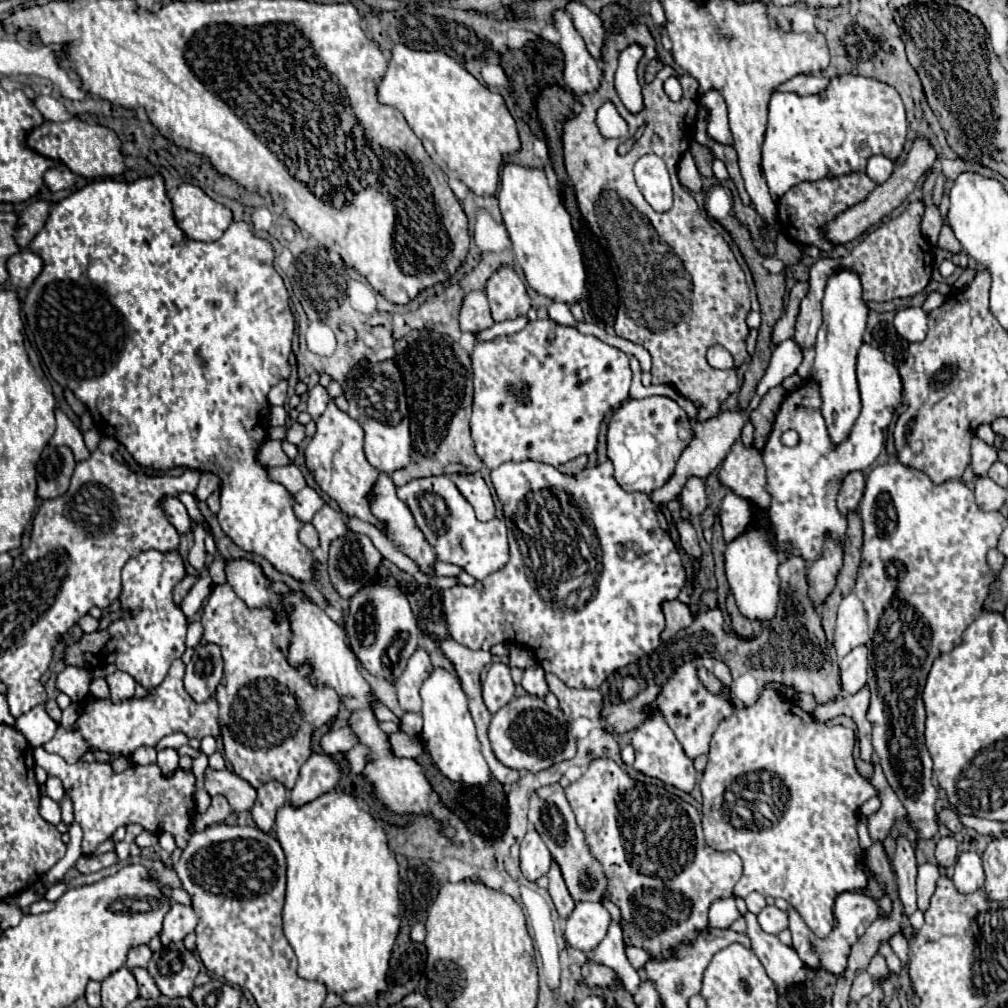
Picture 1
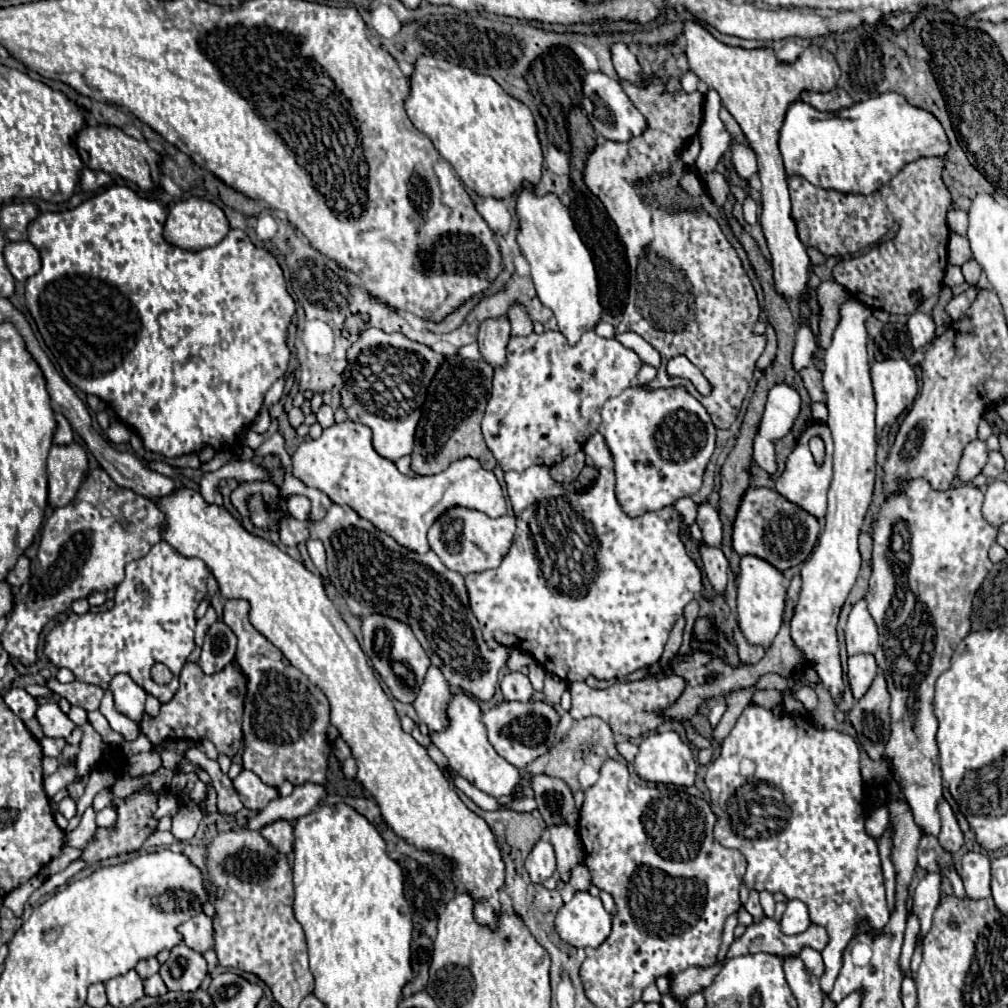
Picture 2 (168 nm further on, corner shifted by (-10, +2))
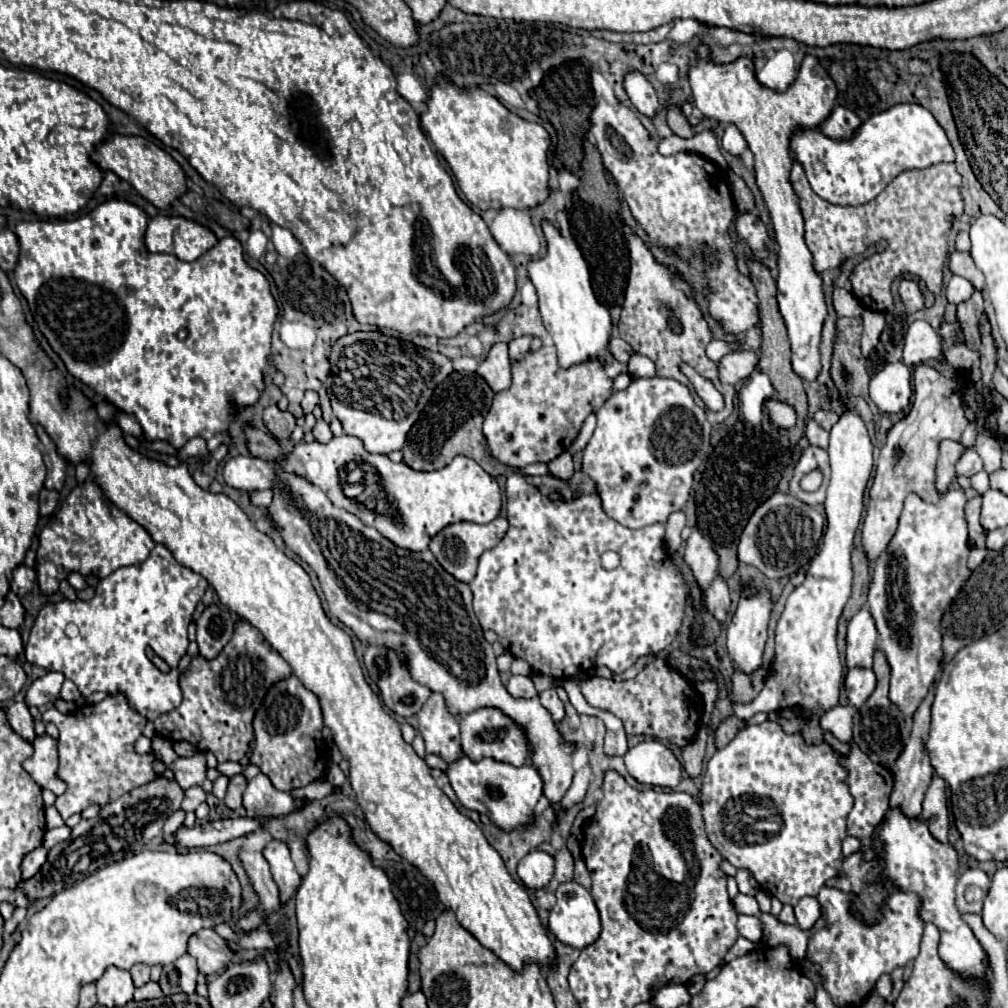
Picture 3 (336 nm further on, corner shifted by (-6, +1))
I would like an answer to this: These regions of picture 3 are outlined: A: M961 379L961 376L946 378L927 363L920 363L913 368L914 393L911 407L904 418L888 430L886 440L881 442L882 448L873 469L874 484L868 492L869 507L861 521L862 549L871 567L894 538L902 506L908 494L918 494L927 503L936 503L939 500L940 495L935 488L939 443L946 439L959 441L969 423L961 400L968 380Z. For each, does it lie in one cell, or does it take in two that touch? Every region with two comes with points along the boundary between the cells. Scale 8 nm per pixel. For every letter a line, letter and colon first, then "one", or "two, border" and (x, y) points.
A: one

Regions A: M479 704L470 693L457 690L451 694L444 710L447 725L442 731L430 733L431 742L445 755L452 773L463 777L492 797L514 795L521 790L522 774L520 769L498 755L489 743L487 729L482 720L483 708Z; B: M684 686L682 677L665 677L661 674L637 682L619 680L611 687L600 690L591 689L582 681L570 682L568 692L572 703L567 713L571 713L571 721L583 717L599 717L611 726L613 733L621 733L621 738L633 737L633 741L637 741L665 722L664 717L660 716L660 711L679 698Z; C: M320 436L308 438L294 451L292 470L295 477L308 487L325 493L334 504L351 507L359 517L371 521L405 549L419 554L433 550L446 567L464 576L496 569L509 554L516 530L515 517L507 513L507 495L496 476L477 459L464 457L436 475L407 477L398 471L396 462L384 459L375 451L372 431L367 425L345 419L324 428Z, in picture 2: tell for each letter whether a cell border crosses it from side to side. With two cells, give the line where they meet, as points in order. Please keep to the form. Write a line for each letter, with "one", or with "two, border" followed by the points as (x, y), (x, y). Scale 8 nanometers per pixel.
A: one
B: one
C: two, border (507, 514), (491, 517), (475, 508), (450, 506), (427, 530), (430, 549)

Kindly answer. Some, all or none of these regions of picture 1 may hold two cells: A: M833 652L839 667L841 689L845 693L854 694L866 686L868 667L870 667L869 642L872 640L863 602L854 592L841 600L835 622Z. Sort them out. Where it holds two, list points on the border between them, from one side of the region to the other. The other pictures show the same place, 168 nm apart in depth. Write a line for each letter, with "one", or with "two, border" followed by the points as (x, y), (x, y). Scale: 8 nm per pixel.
A: two, border (868, 645), (860, 644), (855, 646), (837, 660)

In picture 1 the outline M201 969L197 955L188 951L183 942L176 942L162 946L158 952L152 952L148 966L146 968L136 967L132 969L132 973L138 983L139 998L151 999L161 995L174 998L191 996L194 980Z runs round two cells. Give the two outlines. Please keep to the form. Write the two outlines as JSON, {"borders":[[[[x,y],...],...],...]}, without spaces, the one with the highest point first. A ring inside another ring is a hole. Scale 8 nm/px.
{"borders":[[[[183,942],[170,943],[167,946],[162,946],[160,951],[152,952],[146,968],[153,980],[155,980],[159,992],[171,998],[191,996],[194,980],[202,969],[197,955],[188,951]]],[[[136,967],[136,969],[132,969],[132,973],[138,983],[139,998],[151,999],[162,995],[147,968]]]]}

